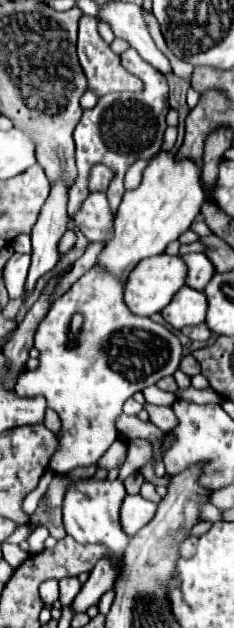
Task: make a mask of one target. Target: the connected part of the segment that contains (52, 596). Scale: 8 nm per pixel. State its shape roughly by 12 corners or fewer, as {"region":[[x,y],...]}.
{"region":[[42,583],[40,597],[46,605],[58,599],[58,583]]}

